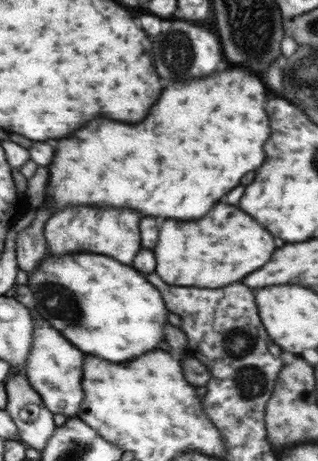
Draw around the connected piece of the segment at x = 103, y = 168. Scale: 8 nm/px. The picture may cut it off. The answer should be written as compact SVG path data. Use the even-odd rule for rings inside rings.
M229 67L221 73L213 73L213 77L205 77L205 79L197 79L197 81L189 81L189 83L177 83L177 85L167 87L165 93L161 93L161 101L157 101L157 105L153 105L153 113L149 113L149 117L145 117L145 121L141 121L137 125L125 125L125 123L115 123L115 121L107 121L107 119L89 121L89 125L85 125L85 129L77 129L77 133L73 133L67 139L61 139L57 143L53 161L49 165L49 181L45 187L45 195L51 199L44 197L42 205L49 207L49 213L61 211L61 207L67 207L67 205L73 205L73 207L95 205L95 207L115 207L115 209L121 209L121 207L137 209L137 213L141 213L145 217L195 221L195 219L203 217L219 201L221 195L225 195L235 185L239 185L241 177L247 171L253 171L263 163L263 143L269 137L269 123L267 123L267 117L263 111L263 99L265 99L265 89L257 77L249 75L245 69Z

